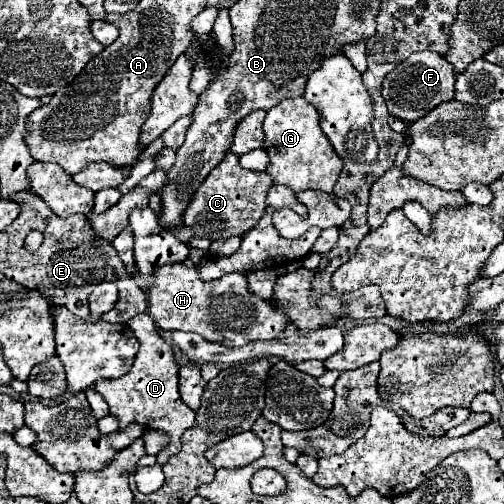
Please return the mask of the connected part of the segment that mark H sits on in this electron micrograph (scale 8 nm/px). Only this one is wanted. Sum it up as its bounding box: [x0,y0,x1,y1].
[147,264,289,346]

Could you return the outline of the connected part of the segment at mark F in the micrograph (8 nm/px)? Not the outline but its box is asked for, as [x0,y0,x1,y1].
[381,50,455,122]

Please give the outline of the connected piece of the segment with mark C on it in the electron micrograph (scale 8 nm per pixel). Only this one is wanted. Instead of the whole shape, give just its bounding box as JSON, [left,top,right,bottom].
[185,152,271,240]

